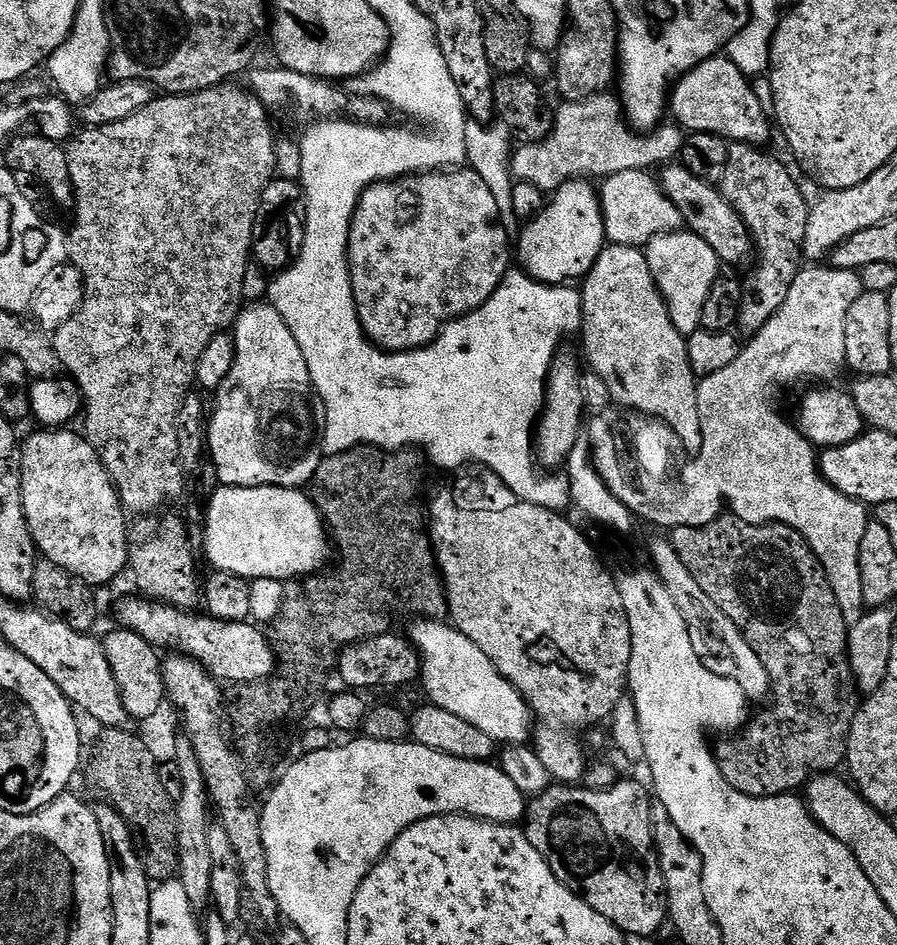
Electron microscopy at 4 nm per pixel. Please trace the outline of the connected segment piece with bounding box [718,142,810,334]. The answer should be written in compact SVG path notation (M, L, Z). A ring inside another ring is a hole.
M754 144L728 145L726 174L719 182L720 193L734 206L752 236L752 242L758 255L753 270L743 277L744 304L740 307L739 331L755 334L778 314L794 278L798 278L804 260L804 239L808 225L810 200L804 197L802 189L796 185L792 172L776 156L764 152L763 147Z

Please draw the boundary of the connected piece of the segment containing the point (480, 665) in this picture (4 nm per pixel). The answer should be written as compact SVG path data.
M417 619L413 624L416 625L406 632L406 636L420 654L420 680L428 691L427 699L442 710L450 710L450 714L470 722L470 726L478 726L478 730L490 734L497 745L528 744L534 732L532 709L522 699L520 691L500 675L494 662L490 662L490 658L486 658L486 654L482 654L482 650L478 650L478 646L474 646L474 642L470 642L470 638L466 638L466 634L459 632L451 623Z

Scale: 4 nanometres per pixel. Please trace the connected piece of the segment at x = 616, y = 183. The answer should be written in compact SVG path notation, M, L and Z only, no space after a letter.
M622 170L599 185L600 209L604 215L604 234L608 244L621 244L631 248L644 248L662 234L679 232L685 227L678 206L666 198L657 177L647 171Z

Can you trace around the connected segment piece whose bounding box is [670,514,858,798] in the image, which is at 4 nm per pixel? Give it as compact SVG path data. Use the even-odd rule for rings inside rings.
M725 514L701 528L686 526L685 528L671 529L670 539L674 550L681 556L687 569L690 570L691 574L694 574L694 579L698 581L698 586L702 586L702 590L706 590L706 594L710 594L710 599L713 602L718 602L718 606L722 606L722 610L726 610L730 614L733 622L739 628L744 629L746 642L750 642L754 654L758 654L758 658L762 658L762 666L766 666L768 676L772 680L772 697L767 705L769 708L765 712L758 713L757 716L755 713L747 727L739 734L729 735L727 738L721 739L724 741L720 745L715 745L716 761L726 778L726 782L730 786L734 786L734 790L738 790L742 794L753 796L754 798L766 798L767 796L787 796L803 789L814 776L835 773L839 769L836 767L839 764L841 767L848 755L848 739L850 738L850 730L858 707L858 700L852 697L854 681L852 679L852 667L848 661L848 630L850 626L842 614L842 606L838 606L838 598L834 598L834 590L826 578L824 567L820 565L819 558L806 542L806 538L802 538L800 532L794 531L794 529L785 524L751 524L745 520L739 520L737 516Z

